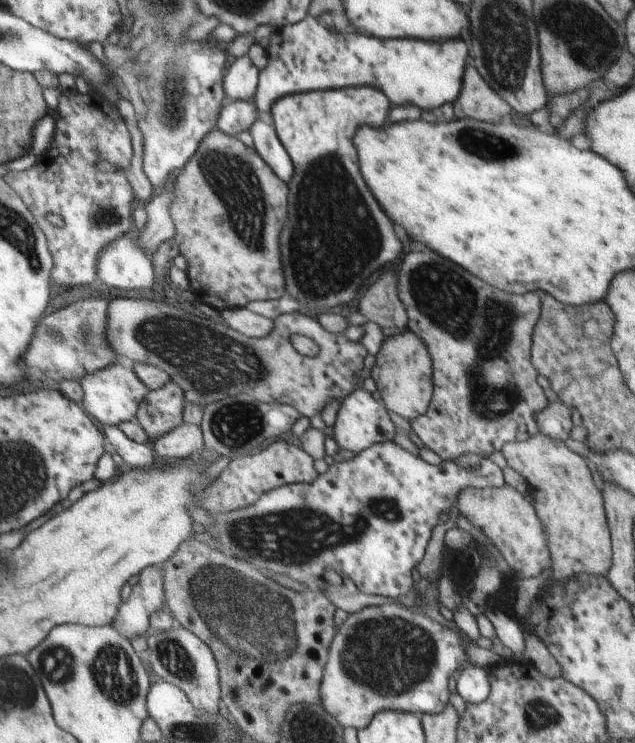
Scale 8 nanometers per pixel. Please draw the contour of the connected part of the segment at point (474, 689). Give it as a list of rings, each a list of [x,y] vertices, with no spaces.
[[[465,664],[456,675],[453,690],[459,694],[464,702],[477,704],[483,702],[489,694],[489,680],[482,668]]]

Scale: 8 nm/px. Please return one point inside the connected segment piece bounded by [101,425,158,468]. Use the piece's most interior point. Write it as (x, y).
(137, 455)

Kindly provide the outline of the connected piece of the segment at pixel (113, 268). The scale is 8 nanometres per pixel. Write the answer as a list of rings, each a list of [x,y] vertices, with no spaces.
[[[127,236],[119,238],[115,246],[107,246],[103,256],[99,258],[98,274],[103,288],[122,288],[123,290],[151,290],[155,286],[155,270],[151,258],[135,246],[135,241]]]

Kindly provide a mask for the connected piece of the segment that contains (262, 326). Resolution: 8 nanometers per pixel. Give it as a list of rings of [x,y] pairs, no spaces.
[[[248,306],[221,311],[221,317],[231,328],[255,338],[269,336],[276,327],[276,320],[255,314]]]

